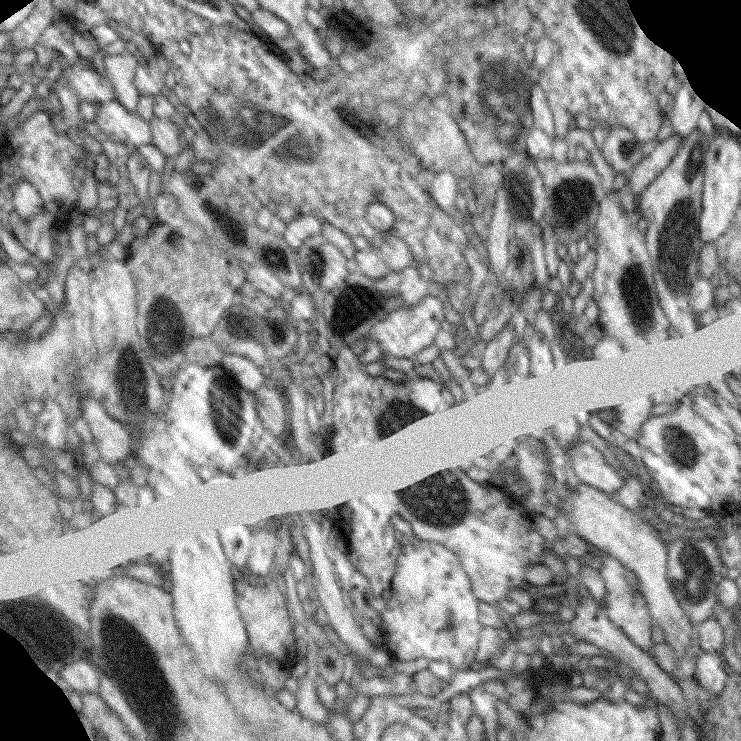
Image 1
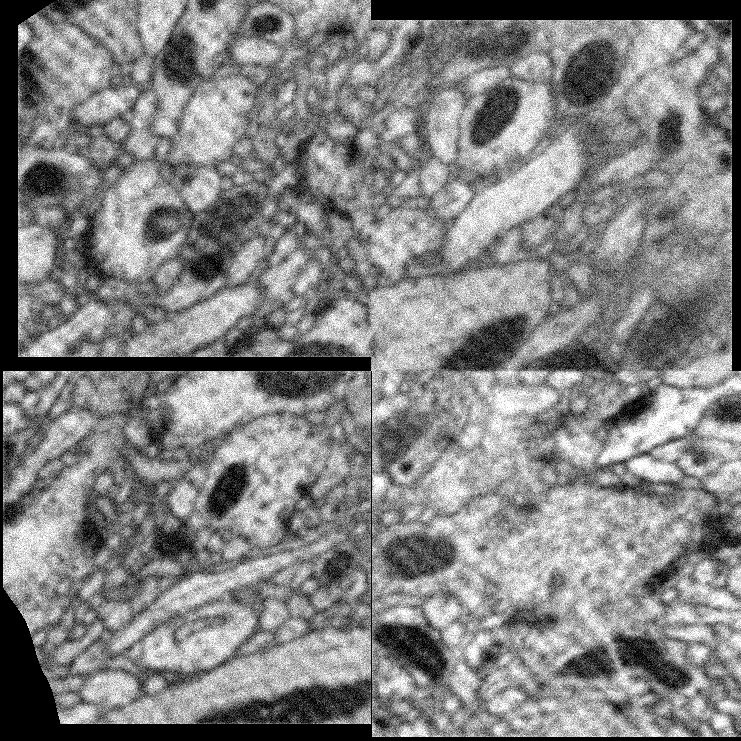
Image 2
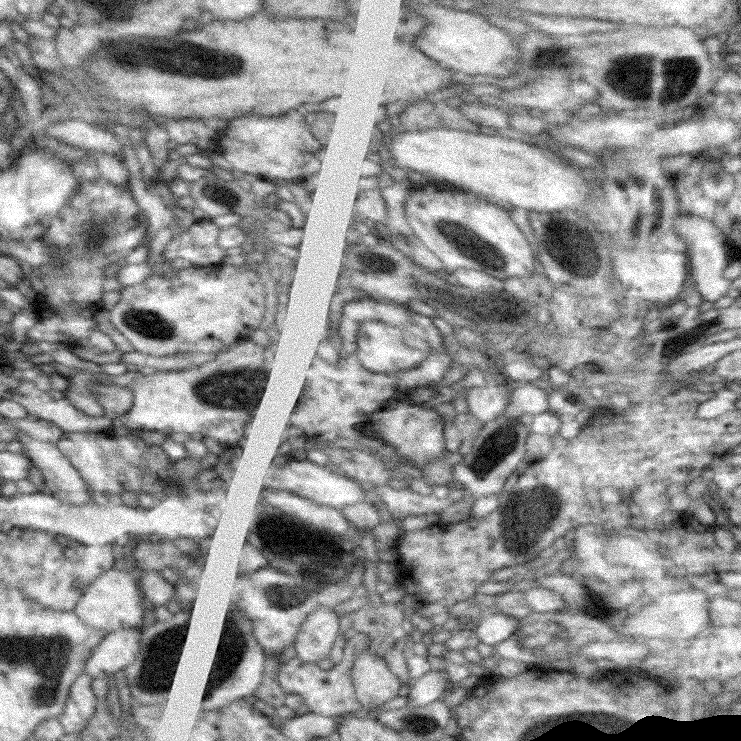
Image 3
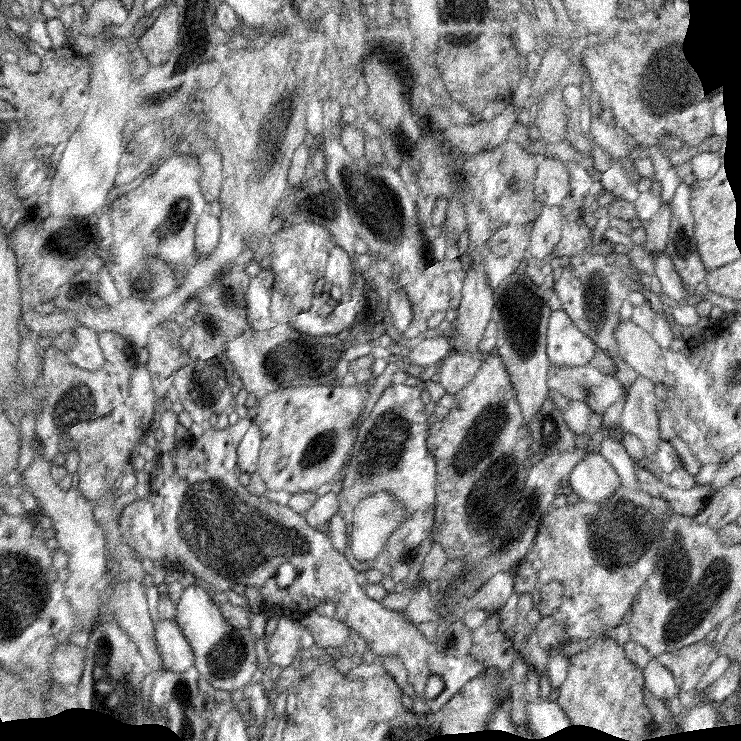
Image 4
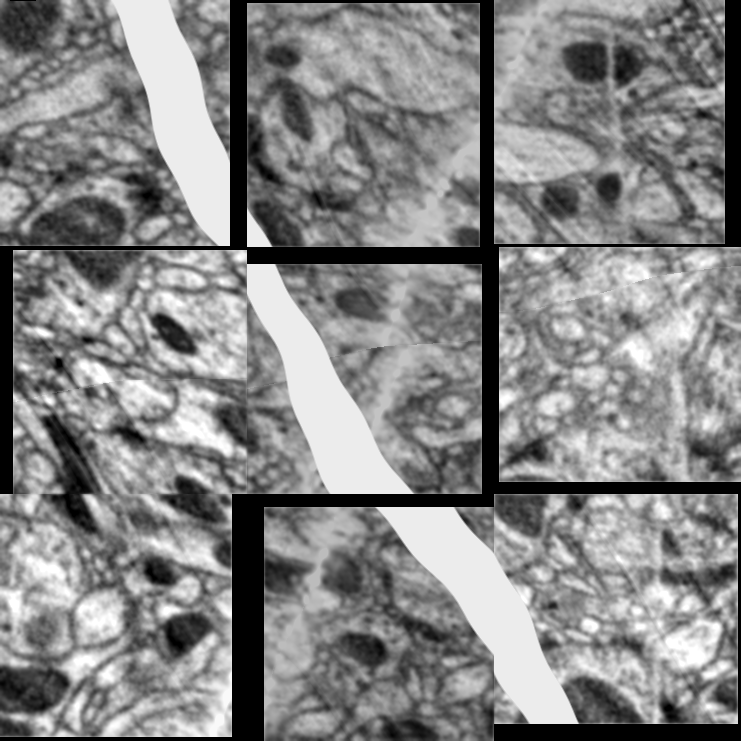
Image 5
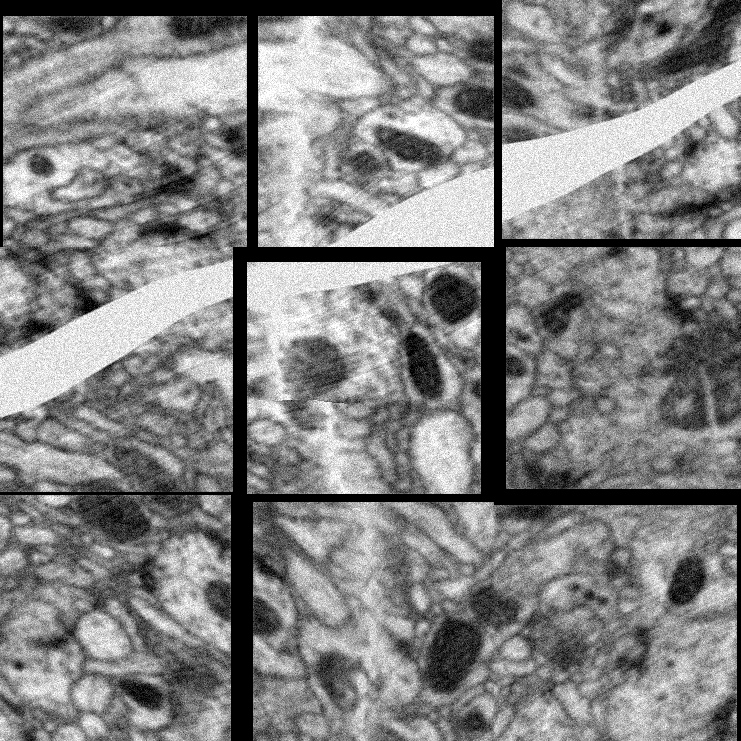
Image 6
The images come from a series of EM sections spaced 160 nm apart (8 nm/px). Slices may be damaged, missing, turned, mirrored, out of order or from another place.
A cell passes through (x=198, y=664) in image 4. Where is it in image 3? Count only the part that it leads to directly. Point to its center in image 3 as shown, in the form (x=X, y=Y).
(x=23, y=201)

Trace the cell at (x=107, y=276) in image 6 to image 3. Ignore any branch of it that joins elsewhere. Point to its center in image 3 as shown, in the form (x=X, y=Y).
(x=166, y=316)

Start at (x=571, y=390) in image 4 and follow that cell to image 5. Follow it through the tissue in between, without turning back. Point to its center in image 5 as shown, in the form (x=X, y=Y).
(x=185, y=636)

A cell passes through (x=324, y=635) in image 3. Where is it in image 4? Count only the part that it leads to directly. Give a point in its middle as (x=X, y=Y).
(x=732, y=388)

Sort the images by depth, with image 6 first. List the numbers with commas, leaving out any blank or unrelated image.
6, 1, 2, 3, 5, 4

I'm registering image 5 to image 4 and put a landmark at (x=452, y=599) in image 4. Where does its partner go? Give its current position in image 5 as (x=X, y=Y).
(x=51, y=432)

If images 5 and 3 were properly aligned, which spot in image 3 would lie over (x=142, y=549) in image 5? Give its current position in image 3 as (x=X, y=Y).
(x=175, y=528)

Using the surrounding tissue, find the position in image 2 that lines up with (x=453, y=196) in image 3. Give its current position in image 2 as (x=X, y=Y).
(x=514, y=149)

